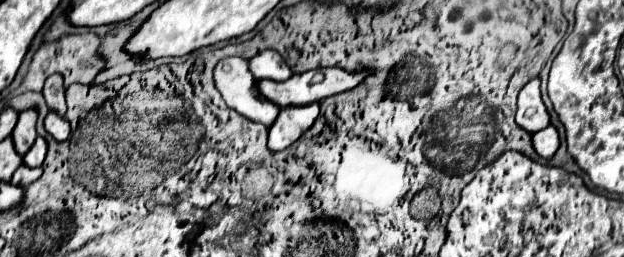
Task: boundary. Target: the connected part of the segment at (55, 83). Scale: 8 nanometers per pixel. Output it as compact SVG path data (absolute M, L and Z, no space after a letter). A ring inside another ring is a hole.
M51 74L47 78L45 88L43 88L43 96L45 96L47 106L51 110L55 110L61 116L65 116L67 104L65 104L65 84L63 84L63 76L61 74Z

